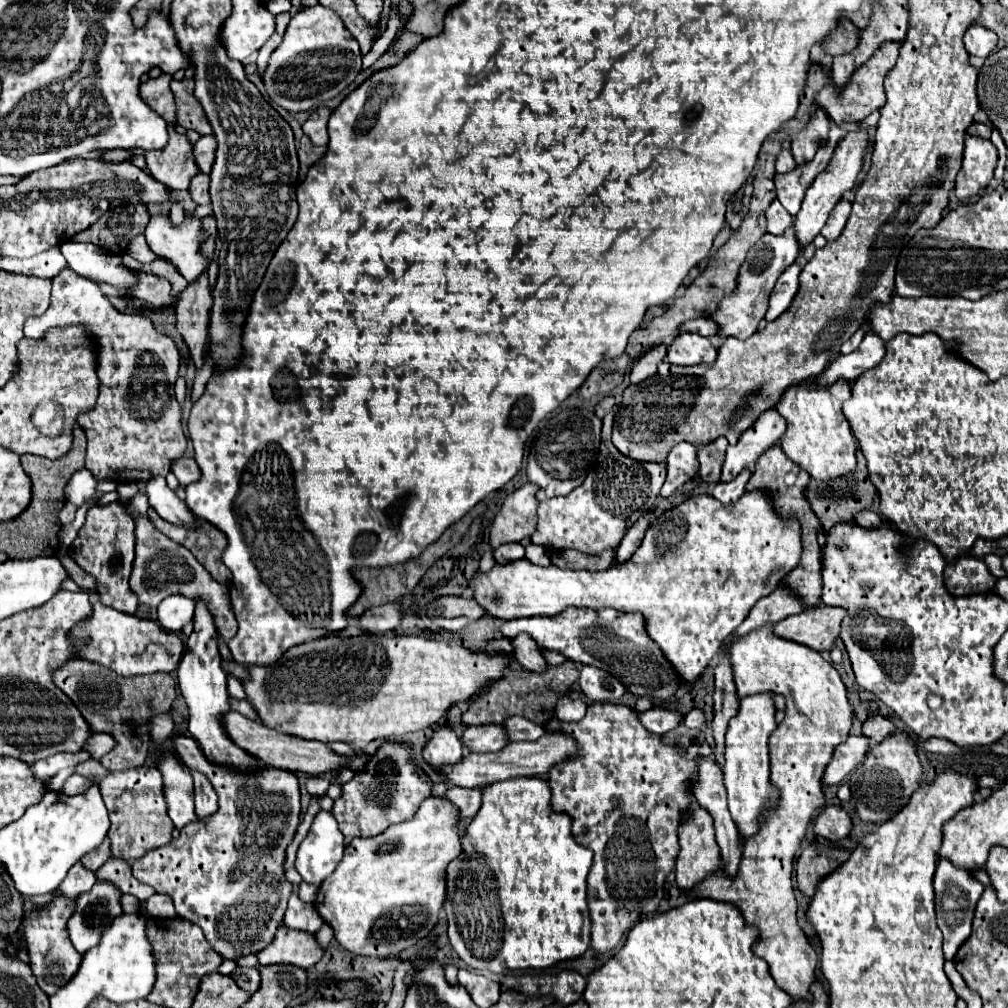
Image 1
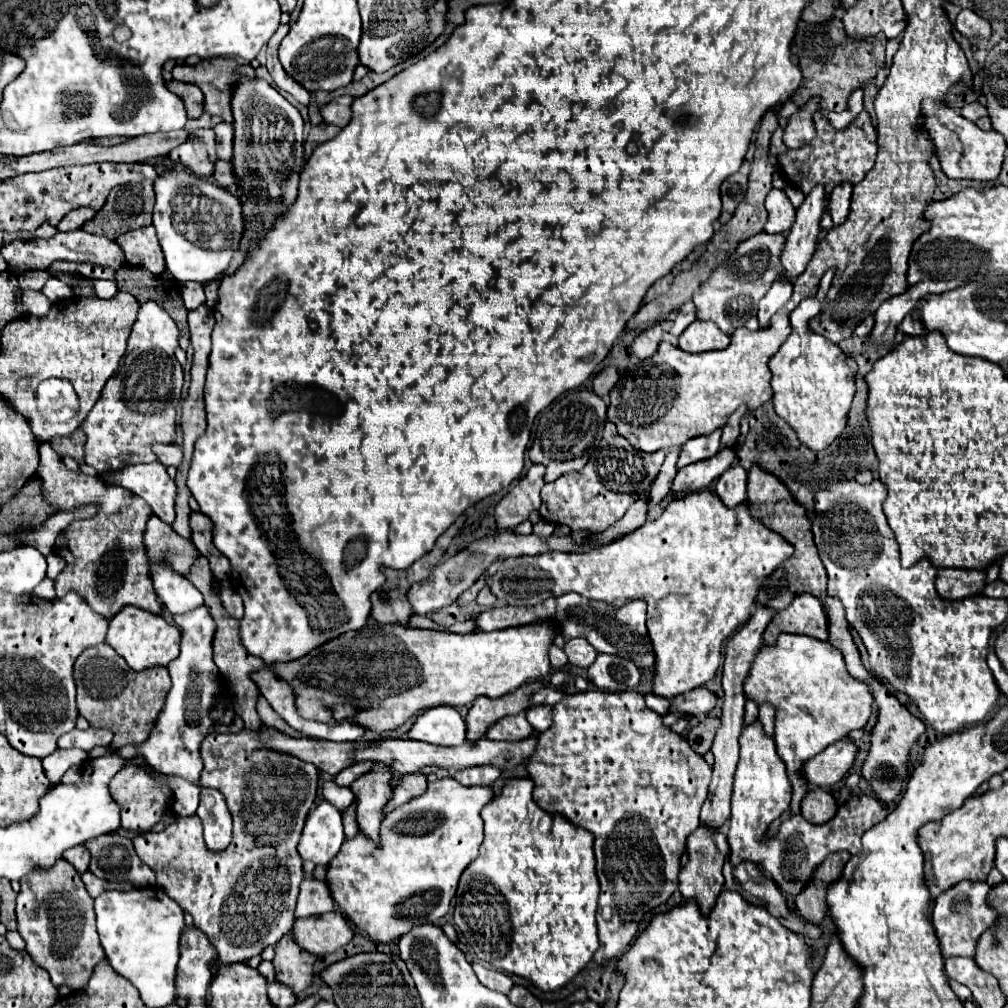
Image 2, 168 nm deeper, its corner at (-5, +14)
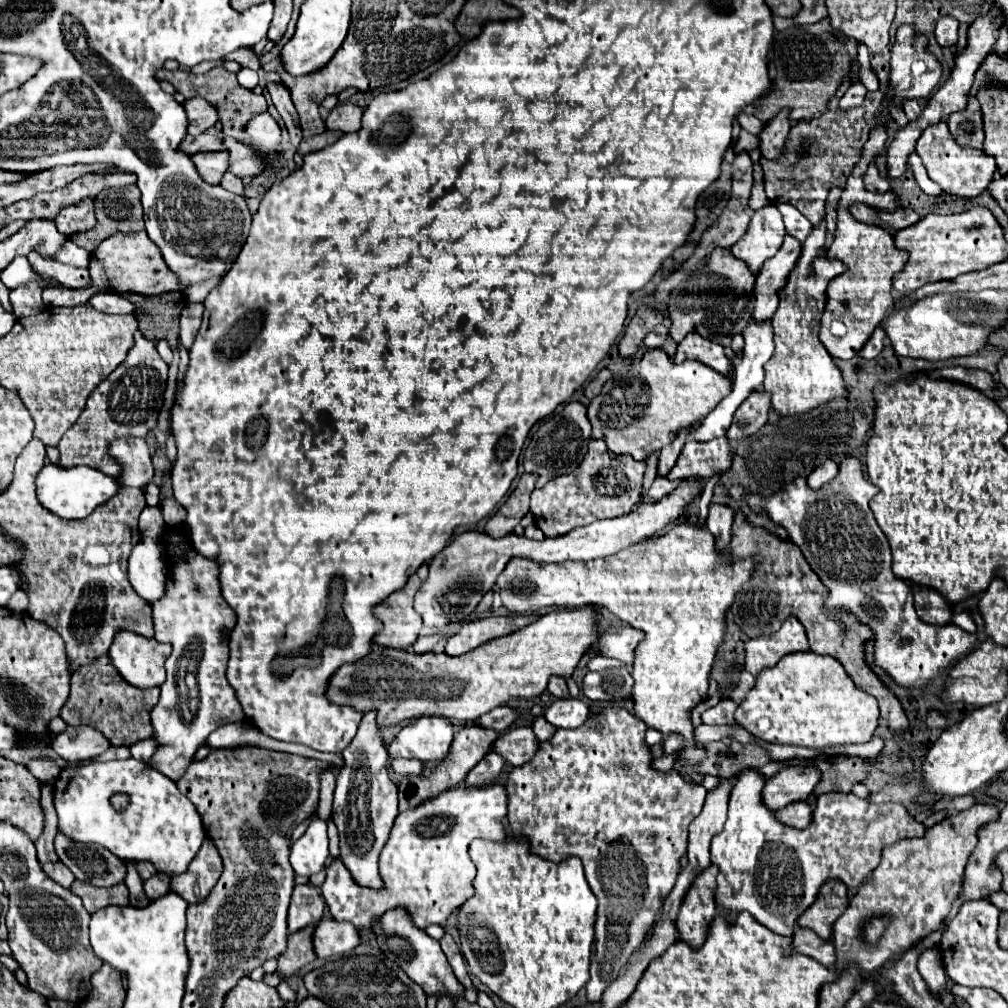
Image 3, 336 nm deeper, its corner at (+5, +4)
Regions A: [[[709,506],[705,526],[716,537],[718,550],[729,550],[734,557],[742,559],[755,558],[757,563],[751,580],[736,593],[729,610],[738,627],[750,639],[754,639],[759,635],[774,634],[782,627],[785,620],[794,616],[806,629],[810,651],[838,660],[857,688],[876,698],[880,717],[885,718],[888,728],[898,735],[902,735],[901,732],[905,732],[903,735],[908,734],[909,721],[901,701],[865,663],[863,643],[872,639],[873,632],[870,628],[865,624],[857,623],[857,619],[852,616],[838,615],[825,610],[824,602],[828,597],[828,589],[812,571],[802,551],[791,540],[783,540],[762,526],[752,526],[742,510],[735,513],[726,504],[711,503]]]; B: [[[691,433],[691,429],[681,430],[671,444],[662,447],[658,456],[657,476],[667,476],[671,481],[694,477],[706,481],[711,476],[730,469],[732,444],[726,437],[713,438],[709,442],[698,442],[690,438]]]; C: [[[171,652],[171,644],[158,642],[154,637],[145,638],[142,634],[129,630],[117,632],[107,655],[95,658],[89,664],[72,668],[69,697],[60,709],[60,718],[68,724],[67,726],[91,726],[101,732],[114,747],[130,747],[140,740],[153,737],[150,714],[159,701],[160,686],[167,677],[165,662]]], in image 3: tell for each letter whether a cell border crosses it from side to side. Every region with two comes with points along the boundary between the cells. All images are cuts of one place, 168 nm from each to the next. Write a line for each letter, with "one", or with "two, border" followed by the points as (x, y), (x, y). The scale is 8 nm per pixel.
A: two, border (735, 513), (732, 518), (731, 538), (728, 549)
B: two, border (689, 437), (683, 444), (667, 475)
C: two, border (107, 654), (107, 658), (113, 667), (133, 685), (143, 688), (159, 687)

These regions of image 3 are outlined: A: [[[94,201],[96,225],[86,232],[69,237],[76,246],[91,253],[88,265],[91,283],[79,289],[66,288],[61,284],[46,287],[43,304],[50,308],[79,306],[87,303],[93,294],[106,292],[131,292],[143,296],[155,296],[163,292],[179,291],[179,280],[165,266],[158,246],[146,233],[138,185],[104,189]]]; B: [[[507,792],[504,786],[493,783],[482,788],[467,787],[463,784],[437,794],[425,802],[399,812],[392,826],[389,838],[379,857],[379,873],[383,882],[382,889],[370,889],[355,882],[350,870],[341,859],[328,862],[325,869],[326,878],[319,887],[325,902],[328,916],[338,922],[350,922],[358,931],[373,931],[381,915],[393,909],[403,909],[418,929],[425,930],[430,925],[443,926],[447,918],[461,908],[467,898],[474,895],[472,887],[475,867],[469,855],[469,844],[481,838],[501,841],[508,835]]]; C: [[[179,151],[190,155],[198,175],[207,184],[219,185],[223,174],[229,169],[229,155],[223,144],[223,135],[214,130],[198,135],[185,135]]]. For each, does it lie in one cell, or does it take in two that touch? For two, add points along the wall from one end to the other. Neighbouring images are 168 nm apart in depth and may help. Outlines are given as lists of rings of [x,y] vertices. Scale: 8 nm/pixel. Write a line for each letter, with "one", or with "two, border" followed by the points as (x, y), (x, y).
A: two, border (144, 230), (114, 232), (91, 253)
B: one
C: two, border (225, 152), (223, 150), (209, 150), (198, 151), (190, 155)

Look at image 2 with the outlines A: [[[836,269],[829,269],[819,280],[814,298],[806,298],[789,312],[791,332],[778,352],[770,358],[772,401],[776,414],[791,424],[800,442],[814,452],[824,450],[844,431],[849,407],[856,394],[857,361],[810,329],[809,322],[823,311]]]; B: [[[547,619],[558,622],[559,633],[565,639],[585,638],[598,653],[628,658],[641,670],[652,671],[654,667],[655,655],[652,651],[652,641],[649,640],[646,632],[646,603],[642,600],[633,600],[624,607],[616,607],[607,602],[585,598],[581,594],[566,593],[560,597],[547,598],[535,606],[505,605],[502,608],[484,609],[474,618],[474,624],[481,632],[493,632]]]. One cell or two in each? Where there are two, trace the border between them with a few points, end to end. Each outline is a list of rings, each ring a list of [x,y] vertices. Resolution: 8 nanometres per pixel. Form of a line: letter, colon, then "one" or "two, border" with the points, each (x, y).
A: one
B: one

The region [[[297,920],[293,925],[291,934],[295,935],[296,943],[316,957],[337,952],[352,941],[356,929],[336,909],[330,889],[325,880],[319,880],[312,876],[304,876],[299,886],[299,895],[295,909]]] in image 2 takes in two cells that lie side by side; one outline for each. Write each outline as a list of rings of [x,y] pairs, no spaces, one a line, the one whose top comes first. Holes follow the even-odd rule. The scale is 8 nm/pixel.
[[[305,875],[299,886],[295,917],[305,919],[309,916],[321,916],[333,910],[336,910],[336,905],[326,881]]]
[[[333,910],[321,916],[297,919],[291,934],[296,943],[316,957],[337,952],[352,941],[356,929],[341,914]]]

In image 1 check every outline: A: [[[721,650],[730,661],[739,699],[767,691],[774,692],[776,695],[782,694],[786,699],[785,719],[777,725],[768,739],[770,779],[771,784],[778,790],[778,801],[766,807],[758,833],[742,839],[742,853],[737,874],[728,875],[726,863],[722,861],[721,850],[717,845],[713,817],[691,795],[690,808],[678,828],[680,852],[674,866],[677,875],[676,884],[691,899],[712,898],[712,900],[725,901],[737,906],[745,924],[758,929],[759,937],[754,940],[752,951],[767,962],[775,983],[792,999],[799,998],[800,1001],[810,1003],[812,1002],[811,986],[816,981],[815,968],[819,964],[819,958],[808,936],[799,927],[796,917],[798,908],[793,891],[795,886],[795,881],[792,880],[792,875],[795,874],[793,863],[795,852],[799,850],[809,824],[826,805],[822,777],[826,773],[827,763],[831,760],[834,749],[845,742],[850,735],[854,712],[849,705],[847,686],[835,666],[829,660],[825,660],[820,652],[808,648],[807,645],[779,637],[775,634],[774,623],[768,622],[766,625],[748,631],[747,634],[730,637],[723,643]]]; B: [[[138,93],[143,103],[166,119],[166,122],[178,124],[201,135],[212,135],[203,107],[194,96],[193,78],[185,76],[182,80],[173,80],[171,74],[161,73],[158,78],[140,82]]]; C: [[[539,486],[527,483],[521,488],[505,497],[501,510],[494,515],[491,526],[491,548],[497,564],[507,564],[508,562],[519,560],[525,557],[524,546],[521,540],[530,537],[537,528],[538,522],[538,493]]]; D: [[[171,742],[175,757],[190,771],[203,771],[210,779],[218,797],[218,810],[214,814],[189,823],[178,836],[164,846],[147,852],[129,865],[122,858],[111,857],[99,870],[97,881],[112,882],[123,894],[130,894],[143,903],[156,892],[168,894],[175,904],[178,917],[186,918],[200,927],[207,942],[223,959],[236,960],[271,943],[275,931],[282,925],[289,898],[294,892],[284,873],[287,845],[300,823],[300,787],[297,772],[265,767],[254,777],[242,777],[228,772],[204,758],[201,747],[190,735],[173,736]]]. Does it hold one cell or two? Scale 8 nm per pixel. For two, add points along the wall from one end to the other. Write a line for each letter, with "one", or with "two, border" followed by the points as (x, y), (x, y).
A: two, border (723, 862), (698, 883), (683, 891)
B: two, border (172, 79), (169, 83), (169, 89), (174, 99), (175, 123)
C: two, border (520, 543), (507, 542), (493, 549)
D: two, border (131, 865), (131, 872), (142, 883), (150, 885), (155, 892)

